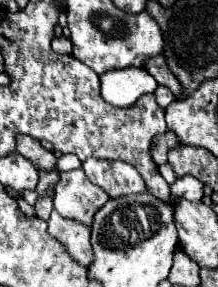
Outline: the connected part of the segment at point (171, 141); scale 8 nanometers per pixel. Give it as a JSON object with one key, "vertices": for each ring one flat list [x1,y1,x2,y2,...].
{"vertices":[[164,132,156,136,156,140,152,140,152,158,156,160,156,164,166,164,168,152,176,146,178,146,178,140,176,136,172,136,172,132]]}

